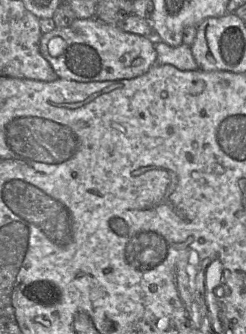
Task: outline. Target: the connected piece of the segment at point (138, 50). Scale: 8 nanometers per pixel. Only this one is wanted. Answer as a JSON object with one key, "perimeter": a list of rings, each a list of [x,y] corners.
{"perimeter":[[[76,18],[71,25],[42,34],[40,53],[61,79],[97,82],[131,79],[145,74],[157,63],[153,34],[143,36],[125,32],[93,18]]]}

